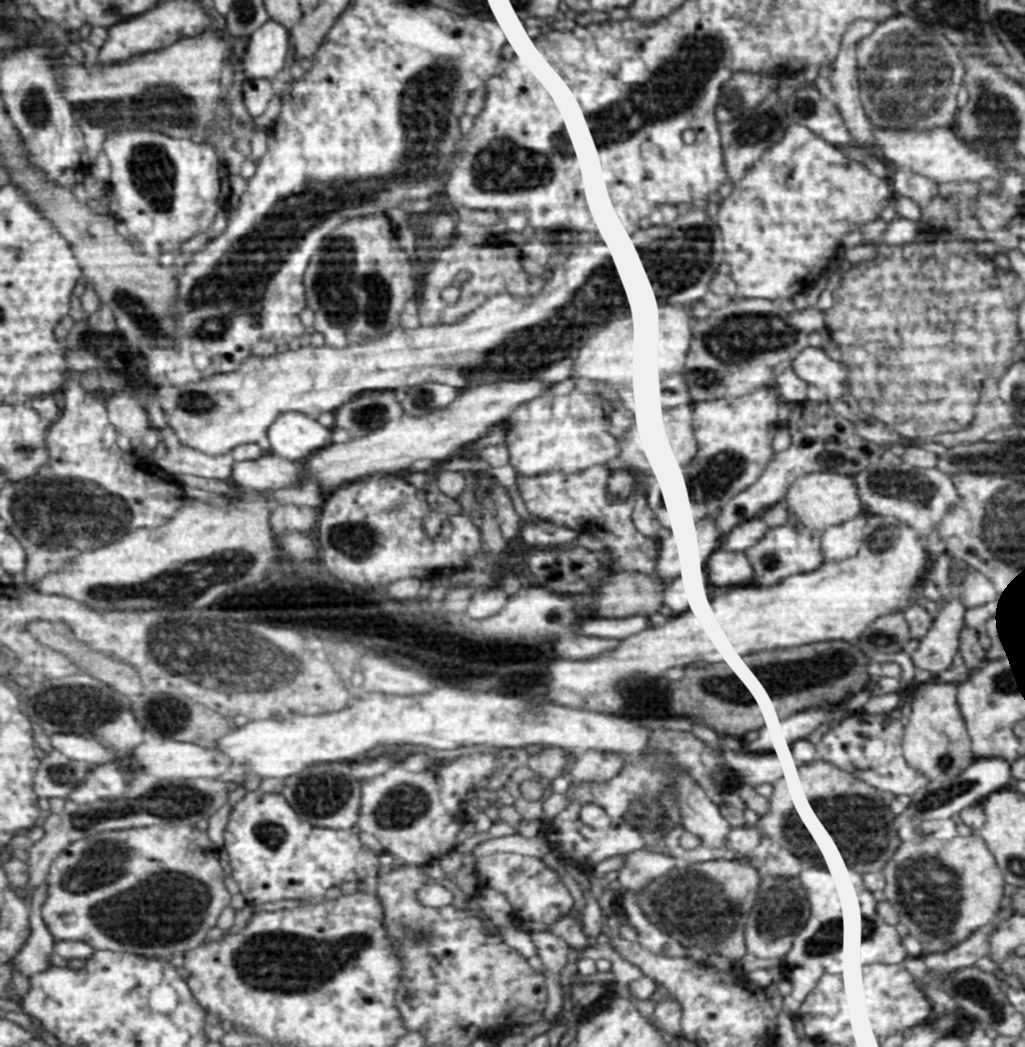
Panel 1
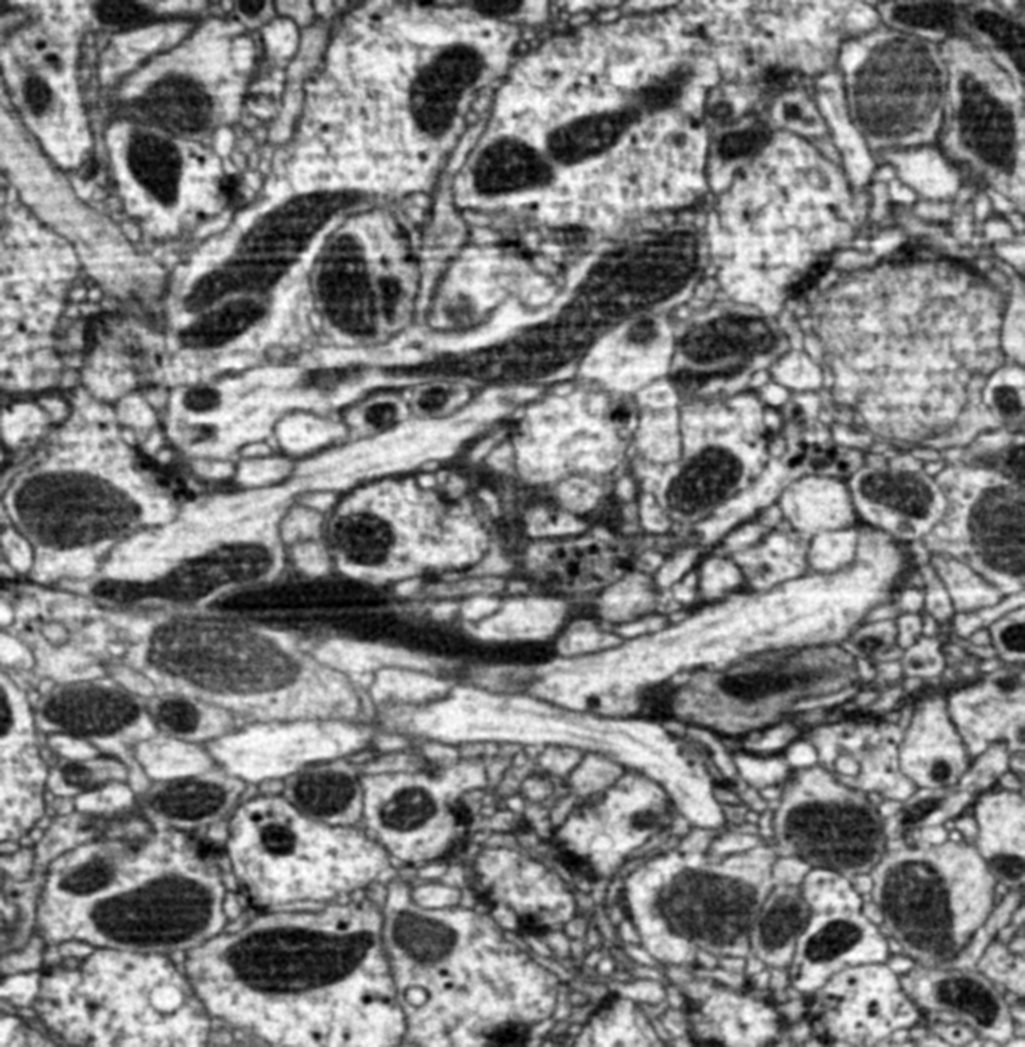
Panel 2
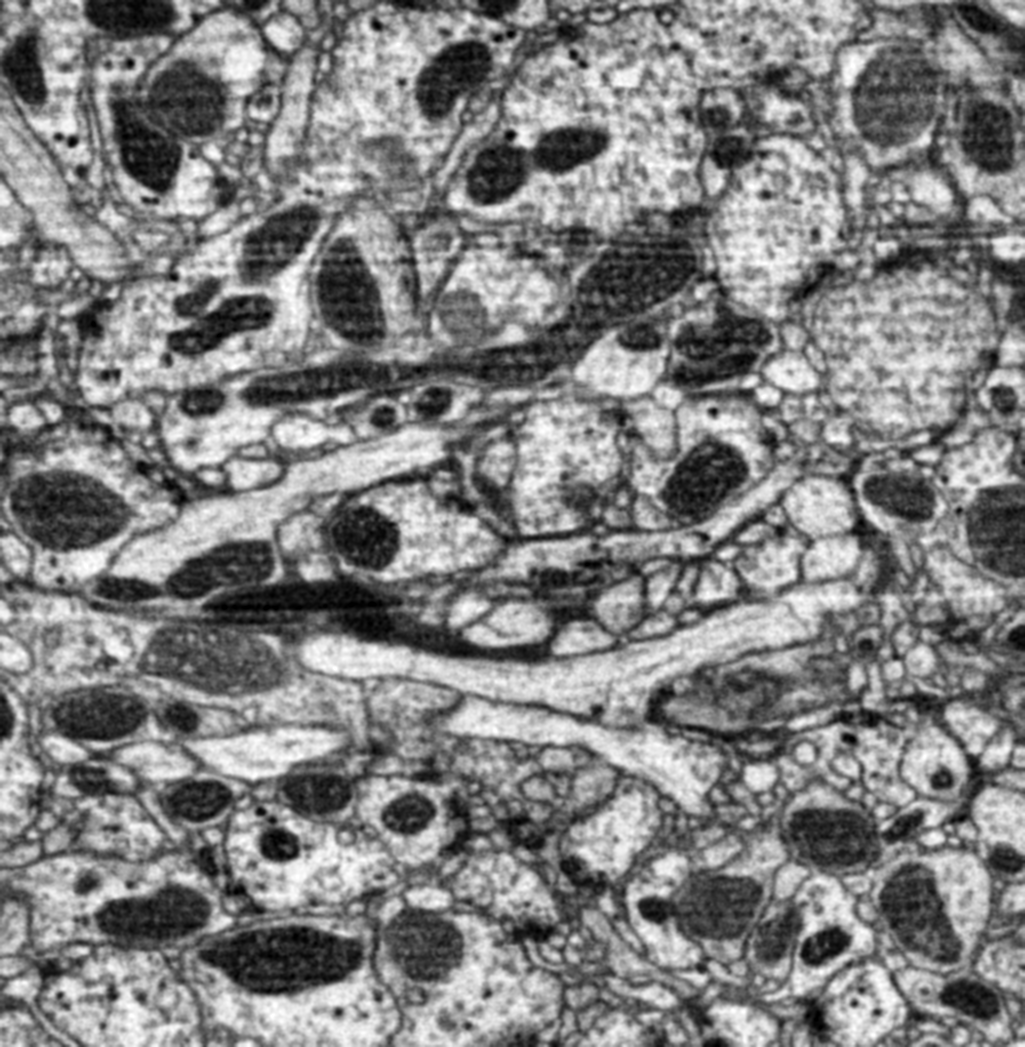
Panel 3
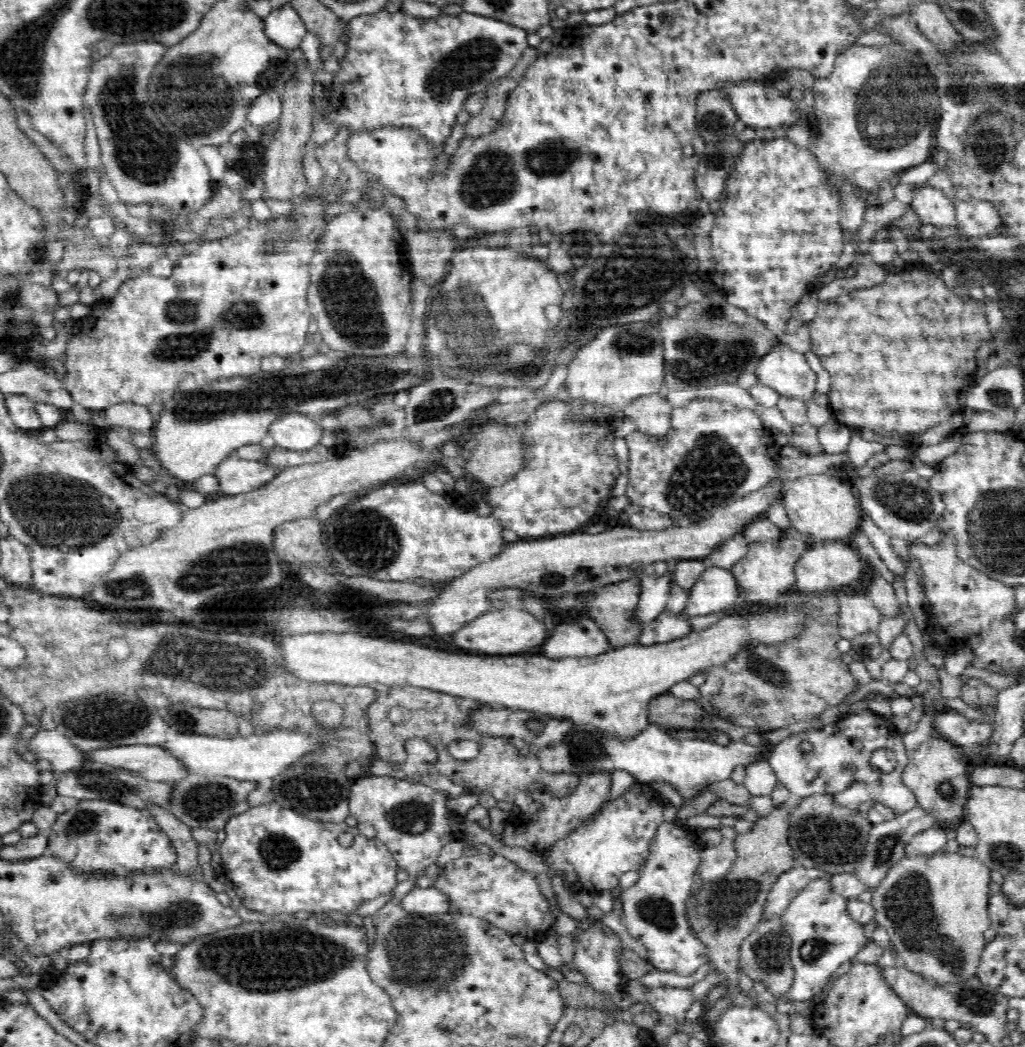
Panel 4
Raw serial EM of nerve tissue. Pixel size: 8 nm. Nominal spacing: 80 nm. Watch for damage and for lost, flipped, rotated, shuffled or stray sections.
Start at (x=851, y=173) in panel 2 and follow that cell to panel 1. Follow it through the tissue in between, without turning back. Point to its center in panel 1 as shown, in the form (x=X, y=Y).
(x=844, y=76)

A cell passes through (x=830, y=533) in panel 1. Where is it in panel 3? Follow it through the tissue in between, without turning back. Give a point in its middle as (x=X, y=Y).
(x=833, y=558)

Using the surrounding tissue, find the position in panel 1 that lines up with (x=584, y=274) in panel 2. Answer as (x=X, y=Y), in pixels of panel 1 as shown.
(x=573, y=278)

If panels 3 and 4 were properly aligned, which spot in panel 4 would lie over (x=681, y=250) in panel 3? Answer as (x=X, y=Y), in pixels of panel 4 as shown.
(x=681, y=250)

